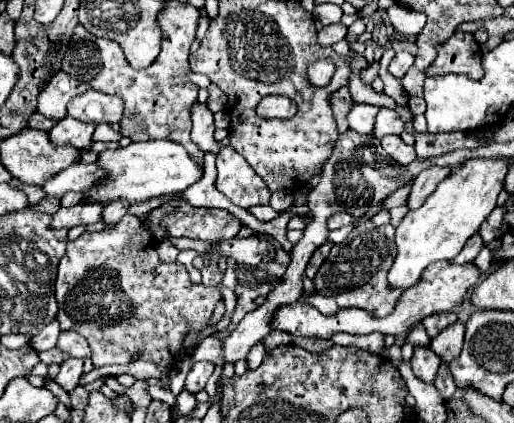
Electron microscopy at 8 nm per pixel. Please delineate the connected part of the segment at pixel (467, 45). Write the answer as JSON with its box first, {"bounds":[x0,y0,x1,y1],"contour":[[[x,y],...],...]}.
{"bounds":[427,31,483,79],"contour":[[[455,31],[445,43],[441,43],[439,55],[435,63],[427,69],[427,75],[435,77],[447,73],[463,73],[471,79],[483,77],[481,47],[477,45],[471,33]]]}

